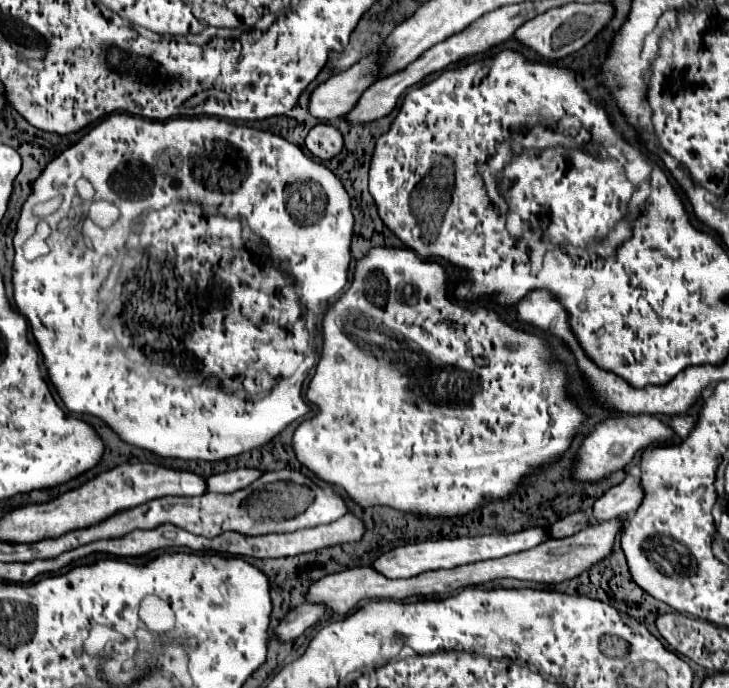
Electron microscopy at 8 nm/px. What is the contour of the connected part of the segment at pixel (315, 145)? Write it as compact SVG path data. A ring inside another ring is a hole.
M319 123L309 131L305 145L313 155L317 155L321 159L331 159L343 149L343 135L337 127Z

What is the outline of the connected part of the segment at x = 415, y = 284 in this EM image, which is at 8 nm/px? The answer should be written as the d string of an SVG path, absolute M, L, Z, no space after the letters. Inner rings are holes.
M371 249L367 257L357 261L355 279L349 287L349 291L329 307L323 319L323 353L321 361L315 369L315 375L309 383L307 397L311 403L319 405L319 415L303 421L295 435L293 435L293 447L295 453L299 453L299 459L307 463L307 467L323 481L335 483L337 487L343 487L347 495L359 503L361 507L373 507L373 505L387 505L393 509L413 511L413 513L425 513L425 515L445 515L445 517L459 517L473 509L477 509L485 497L501 497L505 499L507 493L515 489L515 485L521 481L523 475L529 475L531 469L541 467L545 463L553 463L561 453L567 451L569 443L575 437L575 431L579 423L585 419L585 413L567 399L565 393L565 369L561 365L551 363L549 349L545 341L539 335L531 335L527 331L515 331L507 323L501 321L493 309L479 307L477 311L467 309L461 303L453 303L447 299L447 279L449 273L433 261L419 259L409 249ZM467 385L467 403L463 407L447 407L447 403L455 403L451 399L451 391L459 391L459 387Z

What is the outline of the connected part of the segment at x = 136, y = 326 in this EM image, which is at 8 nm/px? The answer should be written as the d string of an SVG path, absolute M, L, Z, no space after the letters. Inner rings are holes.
M115 113L103 119L99 125L95 125L87 135L83 135L75 145L65 149L53 161L49 161L45 169L41 171L41 175L35 179L27 201L21 207L17 233L13 237L13 247L15 247L13 299L15 299L19 313L25 315L25 319L31 323L31 331L43 355L47 375L51 383L55 385L61 401L71 413L93 415L101 419L109 429L113 429L121 437L121 441L135 445L139 449L151 451L159 457L173 457L173 459L185 459L185 461L195 461L195 459L223 461L223 459L237 457L245 451L253 451L253 449L267 445L287 425L311 413L311 405L303 397L301 383L293 383L291 379L297 373L299 365L305 361L307 347L309 347L309 331L301 317L305 317L305 307L307 307L307 313L319 312L319 309L327 307L347 285L349 265L351 265L353 225L355 225L355 217L351 213L351 197L347 195L339 177L331 169L327 169L323 163L313 161L307 153L303 153L301 147L297 147L295 143L289 143L287 139L271 131L259 131L259 129L237 125L233 121L225 121L217 117L177 117L177 119L167 119L167 121L153 121L153 119L145 119L145 117L137 117L129 113ZM79 177L85 177L93 185L95 201L109 201L119 207L121 217L113 227L101 229L95 225L89 225L89 227L85 225L81 233L75 233L71 229L57 231L57 223L69 213L71 199L73 195L77 195L75 183ZM55 197L61 197L59 209L55 213L47 217L33 215L35 205L51 201ZM41 219L51 221L51 229L53 229L51 231L51 255L35 259L35 261L25 261L23 251L21 251L23 239L35 233L35 227ZM254 238L260 239L262 244L271 247L271 251L275 251L279 259L287 259L287 267L291 267L291 275L295 275L295 287L299 287L299 297L295 293L289 273L281 265L277 267L273 265L273 259L277 257L273 257L269 251L255 249Z

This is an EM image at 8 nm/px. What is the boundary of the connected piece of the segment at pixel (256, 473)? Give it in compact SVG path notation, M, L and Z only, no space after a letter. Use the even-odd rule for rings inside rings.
M235 469L235 471L217 473L217 475L207 479L207 491L235 493L235 491L255 483L261 475L263 475L261 469Z

